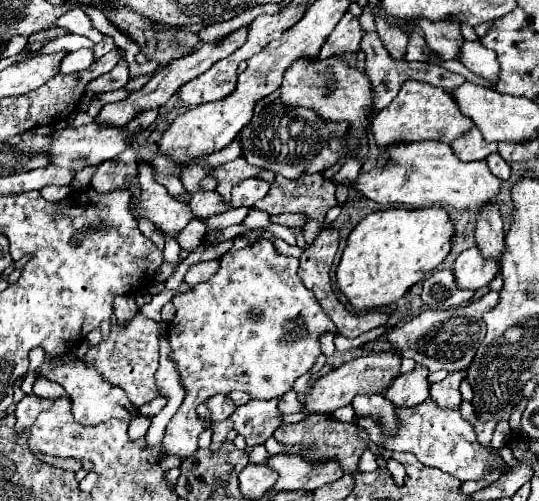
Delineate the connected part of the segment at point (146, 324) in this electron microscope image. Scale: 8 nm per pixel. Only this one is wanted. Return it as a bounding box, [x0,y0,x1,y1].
[84,314,164,404]

